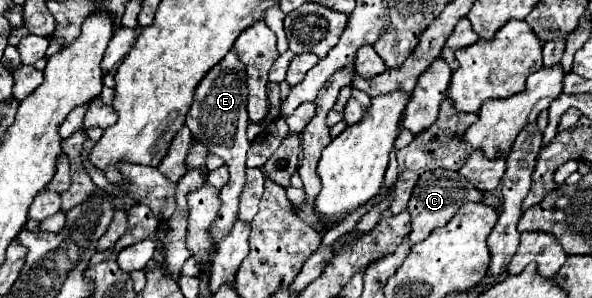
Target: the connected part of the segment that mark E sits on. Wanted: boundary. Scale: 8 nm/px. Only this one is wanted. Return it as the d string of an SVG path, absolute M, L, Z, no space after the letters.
M228 52L222 62L212 66L208 74L200 80L194 102L186 114L186 126L190 128L192 136L206 144L212 154L218 154L224 164L230 170L228 184L220 190L222 208L220 208L220 220L216 220L216 228L212 228L212 238L216 244L220 242L220 236L228 234L228 228L232 228L236 214L238 214L238 200L244 186L244 170L246 170L246 152L250 148L250 140L246 138L246 126L248 126L248 114L246 114L246 76L244 76L244 64L240 64L236 52Z

